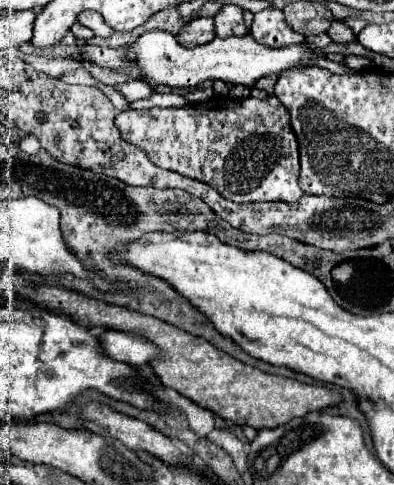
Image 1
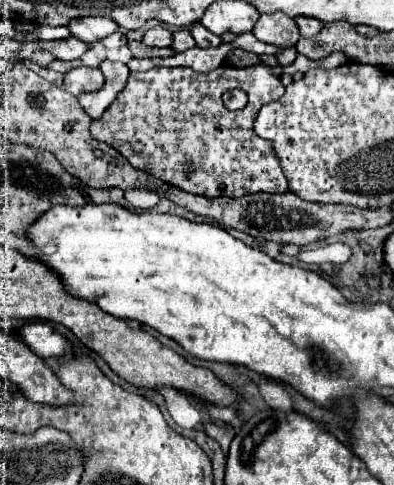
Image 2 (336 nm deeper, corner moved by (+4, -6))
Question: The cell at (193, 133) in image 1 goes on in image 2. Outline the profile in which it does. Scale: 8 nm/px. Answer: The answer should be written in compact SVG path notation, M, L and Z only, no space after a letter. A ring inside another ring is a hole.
M222 65L206 75L184 67L154 67L144 73L130 73L126 87L118 93L108 111L100 119L92 121L90 131L96 139L120 151L132 167L148 171L150 175L194 195L242 197L260 191L286 193L288 183L276 155L272 153L272 143L260 139L252 127L260 107L280 99L282 93L284 85L276 75L270 73L268 65L254 65L246 69ZM236 87L246 91L248 105L240 111L228 111L222 103L222 93Z

